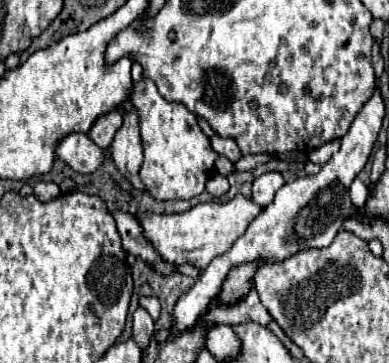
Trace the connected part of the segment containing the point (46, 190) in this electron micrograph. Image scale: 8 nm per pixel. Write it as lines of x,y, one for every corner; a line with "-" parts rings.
37,182
33,190
35,190
35,196
37,196
41,202
49,202
49,200
53,200
55,196
61,194
61,190
59,190
59,186
57,186
55,182

